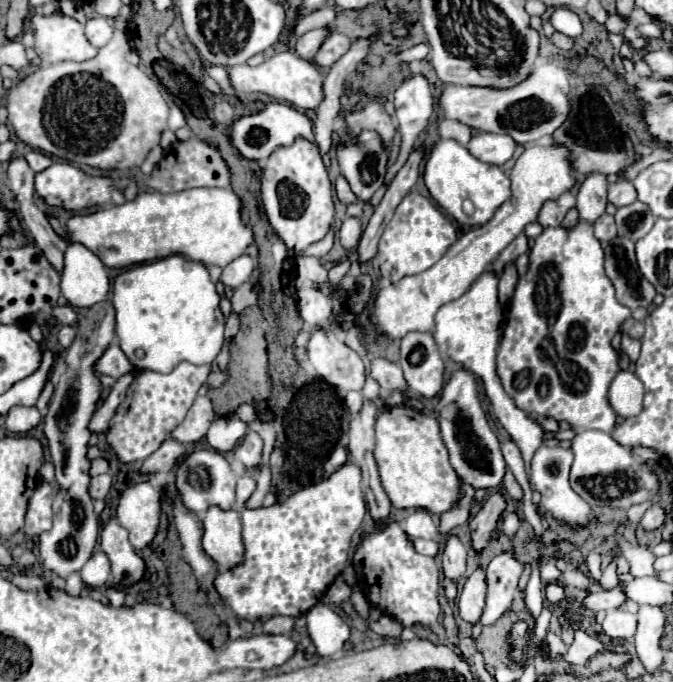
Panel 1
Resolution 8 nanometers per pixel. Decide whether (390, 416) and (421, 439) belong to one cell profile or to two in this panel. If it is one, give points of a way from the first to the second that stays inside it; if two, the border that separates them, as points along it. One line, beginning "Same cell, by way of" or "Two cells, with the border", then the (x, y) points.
Same cell, by way of (407, 425)

